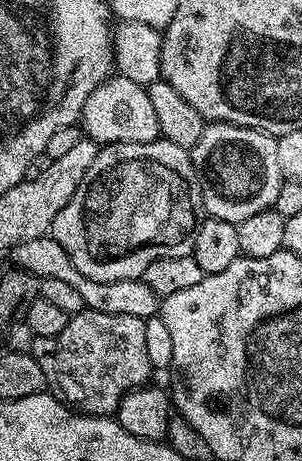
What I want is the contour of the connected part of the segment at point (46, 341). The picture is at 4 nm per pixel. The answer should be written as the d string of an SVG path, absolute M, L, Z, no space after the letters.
M84 309L70 315L64 332L35 338L32 353L47 379L58 385L57 393L75 411L84 414L113 415L129 390L151 381L152 367L144 345L144 321L136 316Z

